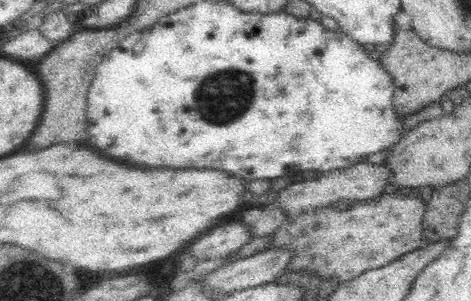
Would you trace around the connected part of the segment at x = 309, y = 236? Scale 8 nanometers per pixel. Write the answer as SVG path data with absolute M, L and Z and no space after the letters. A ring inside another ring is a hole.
M382 194L376 199L353 202L350 209L330 207L302 212L286 217L273 232L268 247L285 248L293 252L285 272L308 270L322 280L335 279L339 284L360 276L366 270L376 270L394 262L403 254L428 244L423 237L422 221L427 203L414 194Z

